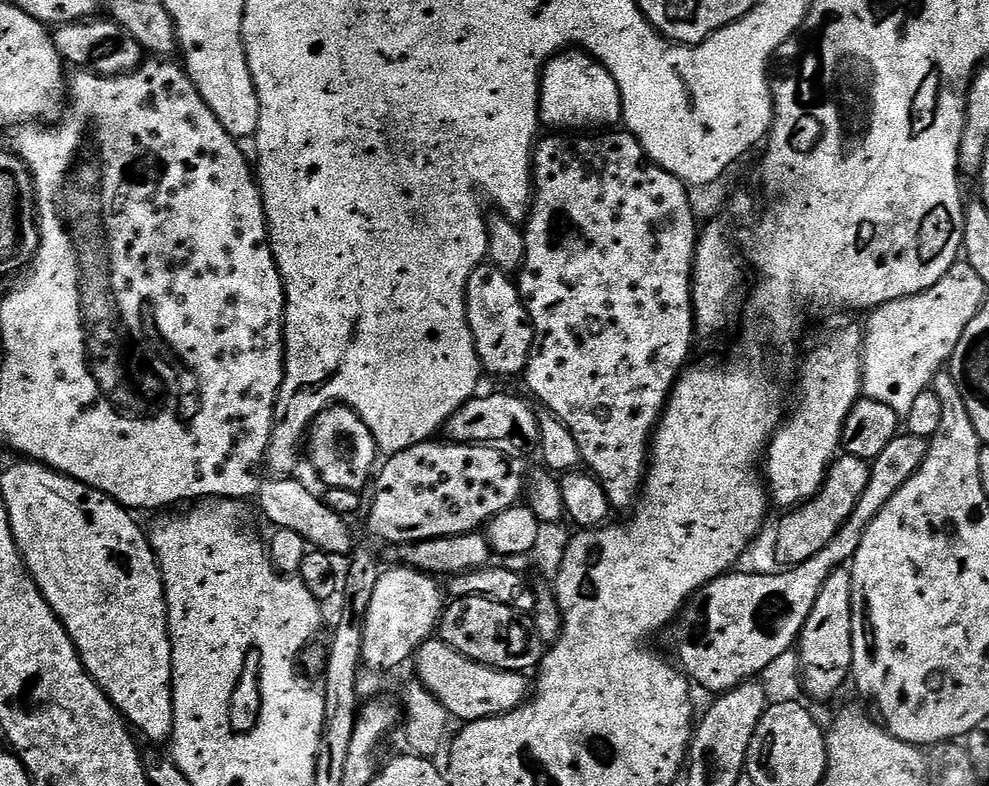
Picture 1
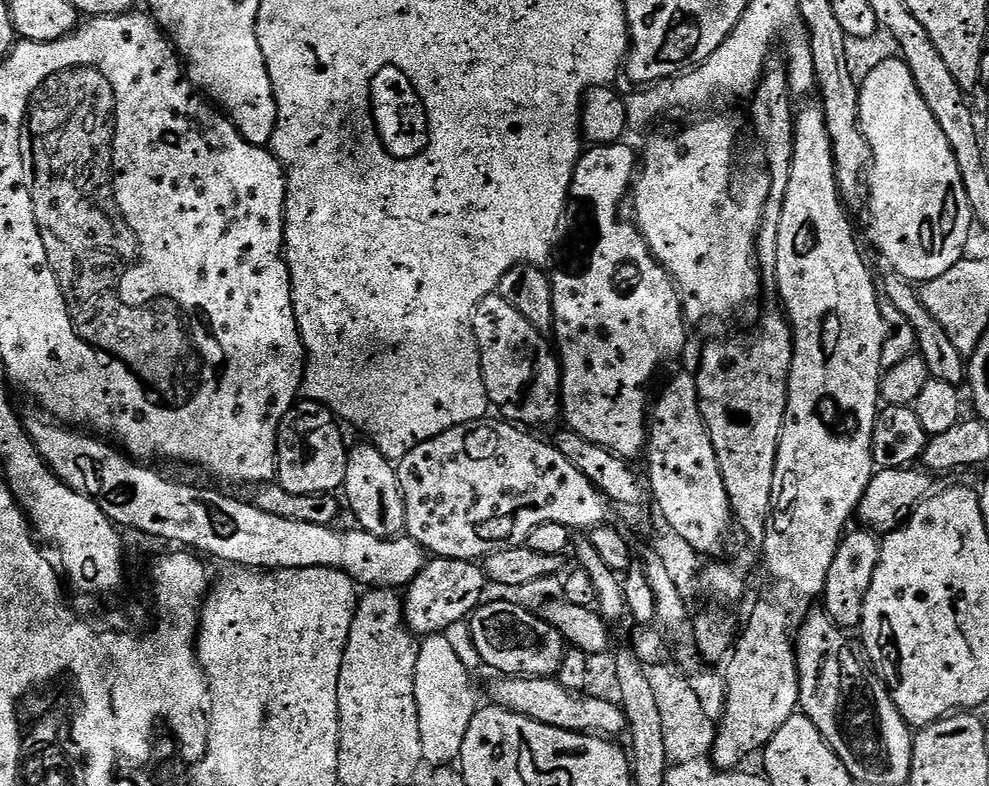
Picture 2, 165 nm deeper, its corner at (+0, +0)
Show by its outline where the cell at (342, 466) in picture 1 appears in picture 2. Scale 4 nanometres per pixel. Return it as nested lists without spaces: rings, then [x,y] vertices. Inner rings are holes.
[[[371,443],[360,444],[348,454],[342,496],[352,507],[361,529],[383,540],[395,540],[406,532],[406,506],[395,467]]]

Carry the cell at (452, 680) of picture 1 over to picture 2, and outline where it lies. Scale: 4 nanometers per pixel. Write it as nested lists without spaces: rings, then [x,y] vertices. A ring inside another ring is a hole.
[[[509,676],[500,678],[496,684],[495,703],[499,707],[516,712],[519,716],[528,716],[546,726],[561,728],[567,732],[585,734],[603,734],[616,738],[620,731],[628,728],[628,719],[619,703],[611,704],[608,700],[599,700],[596,696],[571,692],[560,684],[559,679],[551,676]]]

